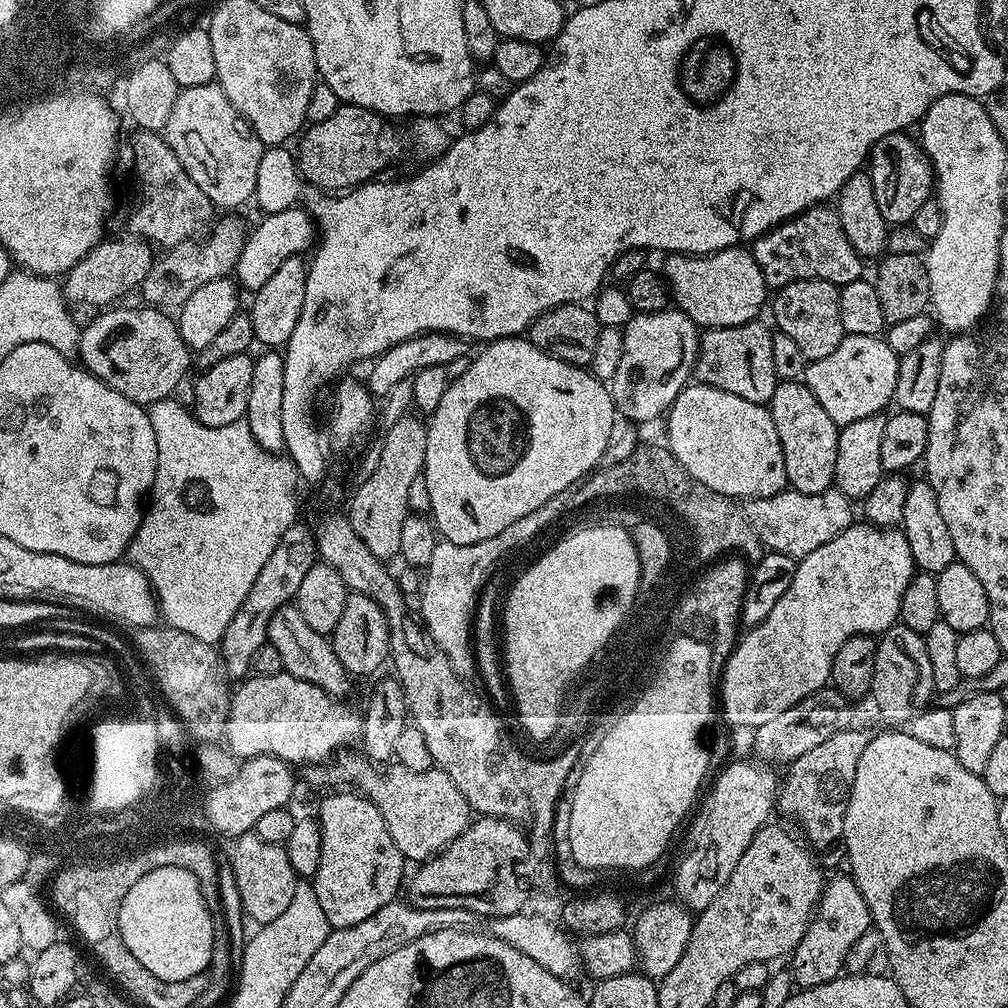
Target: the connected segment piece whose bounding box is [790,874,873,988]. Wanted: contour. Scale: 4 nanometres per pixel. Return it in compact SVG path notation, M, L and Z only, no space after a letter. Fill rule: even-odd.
M851 875L836 876L827 881L820 900L816 903L816 910L802 942L790 953L790 971L793 981L800 988L813 988L825 984L841 975L844 960L850 954L850 946L862 938L869 928L873 927L872 915L866 906L866 898L858 890Z

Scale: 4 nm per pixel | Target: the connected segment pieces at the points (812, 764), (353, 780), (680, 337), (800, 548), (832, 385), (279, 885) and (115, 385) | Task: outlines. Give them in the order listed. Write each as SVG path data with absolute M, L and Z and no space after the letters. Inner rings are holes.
M856 726L844 728L838 734L830 734L826 742L814 746L814 750L802 754L802 758L787 765L788 772L778 784L776 808L789 812L800 823L799 831L813 853L822 858L825 865L841 863L844 852L844 819L850 790L854 786L854 774L858 770L858 758L866 750L869 733L859 732Z
M352 750L341 751L335 757L332 766L335 774L346 783L343 785L353 786L361 795L378 806L391 838L395 840L395 845L407 861L416 860L415 863L420 864L437 856L450 842L454 842L454 838L462 835L474 819L472 808L466 802L466 798L462 798L462 790L458 790L458 786L454 786L454 782L450 782L448 775L440 771L439 767L433 766L428 771L414 771L394 762L382 771L366 756L358 752L354 754Z
M669 306L660 312L636 312L622 328L622 358L618 361L618 370L610 382L612 400L617 413L628 420L656 420L665 415L678 394L693 379L696 355L700 349L701 329L692 319L675 306Z
M834 486L818 494L785 490L766 498L754 498L743 505L746 518L750 518L750 526L754 526L761 545L769 552L786 554L797 562L806 554L814 554L818 546L826 546L826 542L851 526L854 523L852 508L853 501Z
M845 334L842 342L838 342L838 350L834 354L826 354L826 358L811 361L802 375L803 383L818 398L818 406L826 410L826 414L836 423L843 426L850 422L858 422L858 418L879 416L885 411L887 404L893 403L898 382L898 366L900 357L890 347L883 335L867 336L866 334Z
M256 831L243 832L235 837L232 848L232 880L240 895L240 904L250 919L257 925L274 922L286 910L286 905L294 898L298 877L290 858L286 856L283 844L266 842L258 838Z
M112 306L107 310L100 310L87 325L86 323L80 330L80 354L79 363L88 371L93 372L106 386L118 390L130 402L147 406L167 400L173 395L172 392L180 384L180 379L188 372L188 367L194 364L194 352L186 346L186 342L180 333L179 323L172 320L167 311L151 306L139 306L140 308L120 308Z

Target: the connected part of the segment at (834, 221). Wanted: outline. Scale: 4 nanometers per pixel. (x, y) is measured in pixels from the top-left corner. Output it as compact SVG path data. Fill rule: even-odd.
M817 206L800 212L751 241L750 251L769 289L775 290L795 280L825 280L834 285L849 284L861 279L862 258L850 246L846 230L836 217L835 207Z

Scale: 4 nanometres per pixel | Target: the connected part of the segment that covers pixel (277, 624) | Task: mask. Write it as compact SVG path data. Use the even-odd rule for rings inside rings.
M289 602L273 613L268 622L267 643L272 644L274 650L278 650L284 663L283 671L326 690L334 697L347 697L350 674L342 666L342 662L338 662L338 654L334 654L331 639L318 634L318 630L310 630L310 622L302 618L295 603Z

